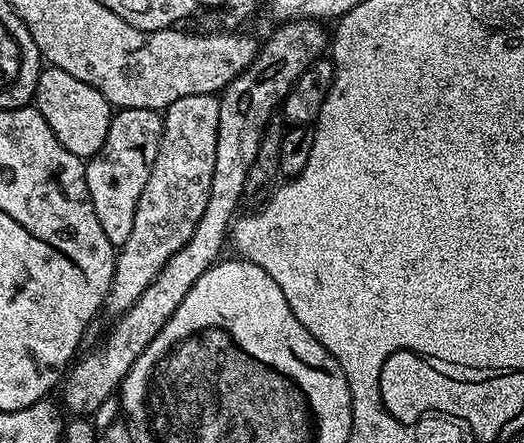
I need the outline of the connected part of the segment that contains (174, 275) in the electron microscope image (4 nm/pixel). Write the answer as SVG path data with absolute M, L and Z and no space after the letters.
M295 21L273 28L267 43L258 49L258 56L220 93L220 125L216 133L216 166L212 172L212 189L208 193L208 205L193 230L192 237L165 263L152 285L137 299L136 305L123 312L111 327L102 347L77 358L63 380L61 402L74 415L92 415L108 397L121 386L136 357L152 343L168 318L179 308L188 290L200 276L213 267L221 256L224 239L228 237L232 220L239 210L238 202L248 191L246 178L252 161L256 161L256 149L262 140L268 121L275 118L274 111L283 106L294 82L306 72L315 59L328 47L328 31L318 21Z

